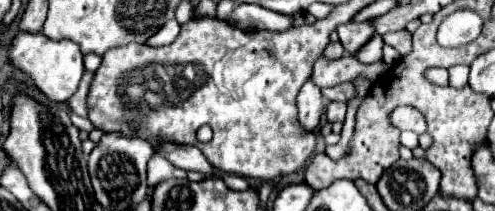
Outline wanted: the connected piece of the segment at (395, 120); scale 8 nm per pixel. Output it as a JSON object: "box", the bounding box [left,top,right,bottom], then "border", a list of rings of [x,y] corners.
{"box":[390,106,426,134],"border":[[[402,106],[402,108],[392,110],[390,112],[390,122],[398,130],[412,130],[416,134],[426,132],[426,120],[424,120],[424,116],[418,110],[410,108],[410,106]]]}

